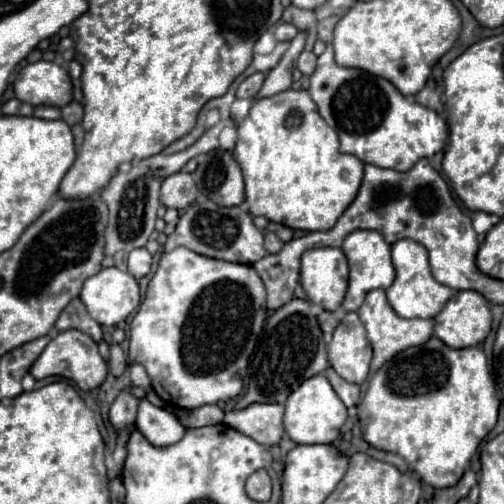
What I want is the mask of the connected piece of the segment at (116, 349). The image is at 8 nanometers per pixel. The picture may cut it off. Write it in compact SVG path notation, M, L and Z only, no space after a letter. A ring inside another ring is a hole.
M113 344L111 346L111 358L109 358L109 370L113 376L121 376L127 368L127 356L125 352L121 350L119 344Z

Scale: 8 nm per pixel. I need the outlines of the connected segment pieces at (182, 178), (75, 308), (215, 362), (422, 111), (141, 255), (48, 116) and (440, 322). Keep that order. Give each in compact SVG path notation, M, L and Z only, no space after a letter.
M189 172L171 174L161 186L161 202L167 208L183 210L195 202L195 196L197 196L197 186Z
M79 298L73 300L73 302L61 312L61 316L59 316L55 328L57 328L59 332L71 330L71 328L81 330L81 332L87 332L95 342L99 342L99 340L103 338L103 334L101 334L101 326L99 326L99 324L85 312L85 306L81 304Z
M175 248L173 252L163 252L161 260L159 260L159 268L157 272L153 274L151 282L149 282L149 288L147 288L147 294L145 294L145 300L141 302L141 308L139 312L135 314L135 318L131 320L131 336L129 336L129 358L131 362L139 362L145 366L149 378L151 378L151 386L153 390L157 392L157 396L167 404L167 406L177 406L177 408L199 408L199 406L205 406L205 404L217 404L219 400L221 402L227 402L235 396L239 396L239 392L243 390L243 372L247 370L247 364L249 364L249 358L253 354L253 348L255 348L255 342L261 334L261 328L265 324L265 318L267 318L267 306L265 306L265 286L259 278L259 274L255 272L253 266L249 264L229 264L225 260L213 260L213 258L207 258L207 256L197 256L195 252L189 252L187 248Z
M327 44L325 52L317 58L309 94L315 100L321 118L337 130L341 152L353 154L365 164L407 172L417 160L433 158L445 146L449 136L449 128L437 112L403 96L389 80L339 66L333 58L331 44Z
M137 248L129 254L129 272L139 280L143 276L147 276L151 272L151 264L153 264L153 256L149 254L147 248Z
M37 106L35 116L43 118L43 120L57 120L57 118L61 118L61 110L57 106Z
M473 290L457 292L435 316L435 336L449 348L479 346L491 332L489 302Z

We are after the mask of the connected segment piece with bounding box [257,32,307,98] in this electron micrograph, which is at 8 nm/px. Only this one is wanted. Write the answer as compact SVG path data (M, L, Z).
M299 32L293 40L291 40L291 46L289 50L285 52L283 60L269 72L269 76L265 78L263 82L263 88L259 90L259 98L263 96L273 96L277 92L283 92L283 90L289 90L291 88L291 74L293 74L293 68L295 68L295 60L297 56L303 52L303 46L305 46L305 40L307 40L307 32Z

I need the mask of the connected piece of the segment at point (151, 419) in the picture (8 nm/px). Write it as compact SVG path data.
M145 398L139 404L137 414L137 430L157 448L167 448L169 444L177 444L181 436L185 436L185 428L177 420L177 416L165 408L157 408L149 404Z

